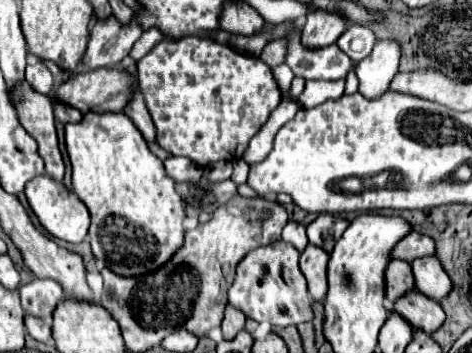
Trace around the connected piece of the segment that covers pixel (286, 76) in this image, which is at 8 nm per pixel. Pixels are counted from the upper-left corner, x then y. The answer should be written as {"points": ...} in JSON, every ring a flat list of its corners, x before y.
{"points":[[281,64,281,66,273,68,273,74,275,74,275,80,277,80,277,84,279,84,281,92,283,92,283,98,287,98,287,96,289,96,289,86,291,86,291,82,293,82,293,72,291,72,291,68,289,68,287,64]]}

